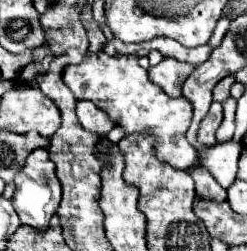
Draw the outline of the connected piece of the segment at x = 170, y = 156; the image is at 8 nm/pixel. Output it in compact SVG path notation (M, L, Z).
M104 51L88 53L80 65L68 65L62 79L76 99L92 101L98 109L106 111L116 125L122 125L126 133L152 131L156 135L156 155L160 161L184 171L198 161L196 149L184 137L192 121L190 101L184 97L168 97L148 79L148 71L138 65L138 57L106 55Z

